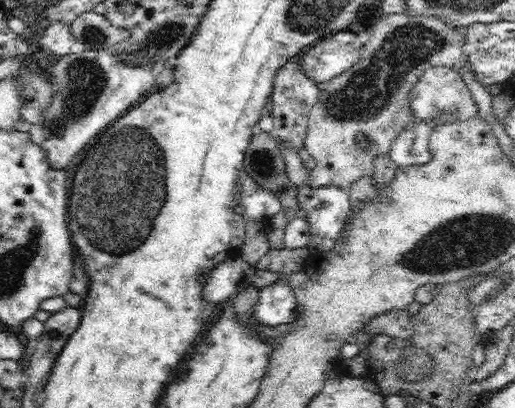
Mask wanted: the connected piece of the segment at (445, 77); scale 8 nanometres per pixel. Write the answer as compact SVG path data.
M430 67L424 71L410 89L410 108L413 115L420 121L436 120L440 116L440 111L451 111L456 114L456 120L468 121L477 117L478 106L472 97L466 82L462 79L456 69L450 67Z

